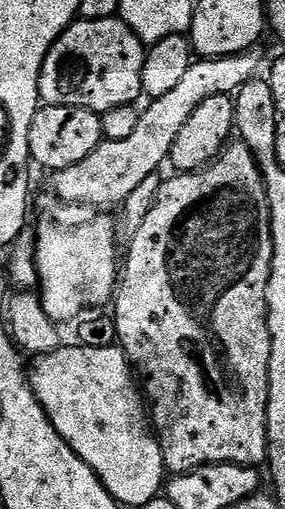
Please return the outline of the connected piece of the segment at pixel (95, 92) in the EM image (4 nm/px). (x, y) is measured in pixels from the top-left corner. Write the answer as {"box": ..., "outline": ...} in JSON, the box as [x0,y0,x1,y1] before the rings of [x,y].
{"box":[38,16,146,115],"outline":[[[117,16],[109,17],[108,19],[96,19],[95,21],[84,21],[81,19],[75,20],[74,24],[68,26],[62,34],[54,41],[54,46],[48,51],[48,55],[42,64],[40,71],[40,79],[38,80],[38,95],[43,106],[59,105],[60,107],[84,107],[91,109],[92,112],[99,115],[106,115],[109,109],[118,109],[121,105],[130,105],[137,97],[143,96],[142,91],[142,72],[144,71],[144,63],[146,62],[146,49],[142,41],[137,37],[132,30],[126,26],[126,22],[119,19]]]}

